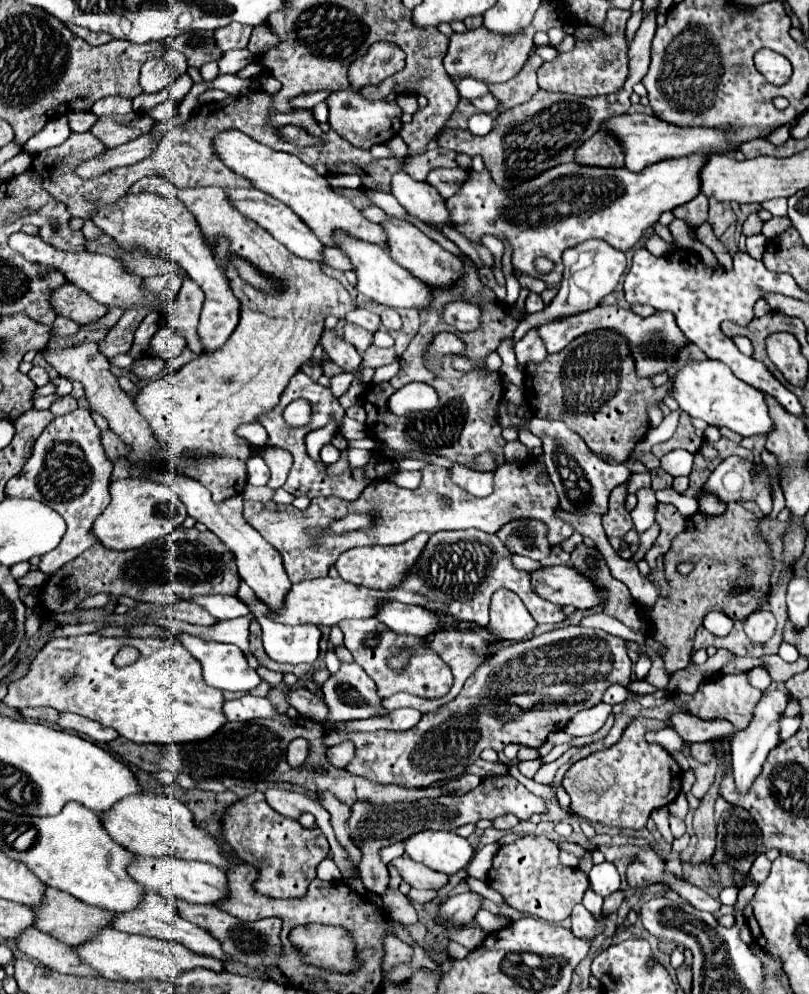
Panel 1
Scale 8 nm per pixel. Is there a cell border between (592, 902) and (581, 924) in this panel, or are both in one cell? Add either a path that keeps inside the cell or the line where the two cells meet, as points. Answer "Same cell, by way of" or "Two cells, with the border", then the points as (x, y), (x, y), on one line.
Two cells, with the border (583, 903), (583, 905), (588, 909), (588, 912), (590, 912), (590, 914), (598, 922), (603, 921)

